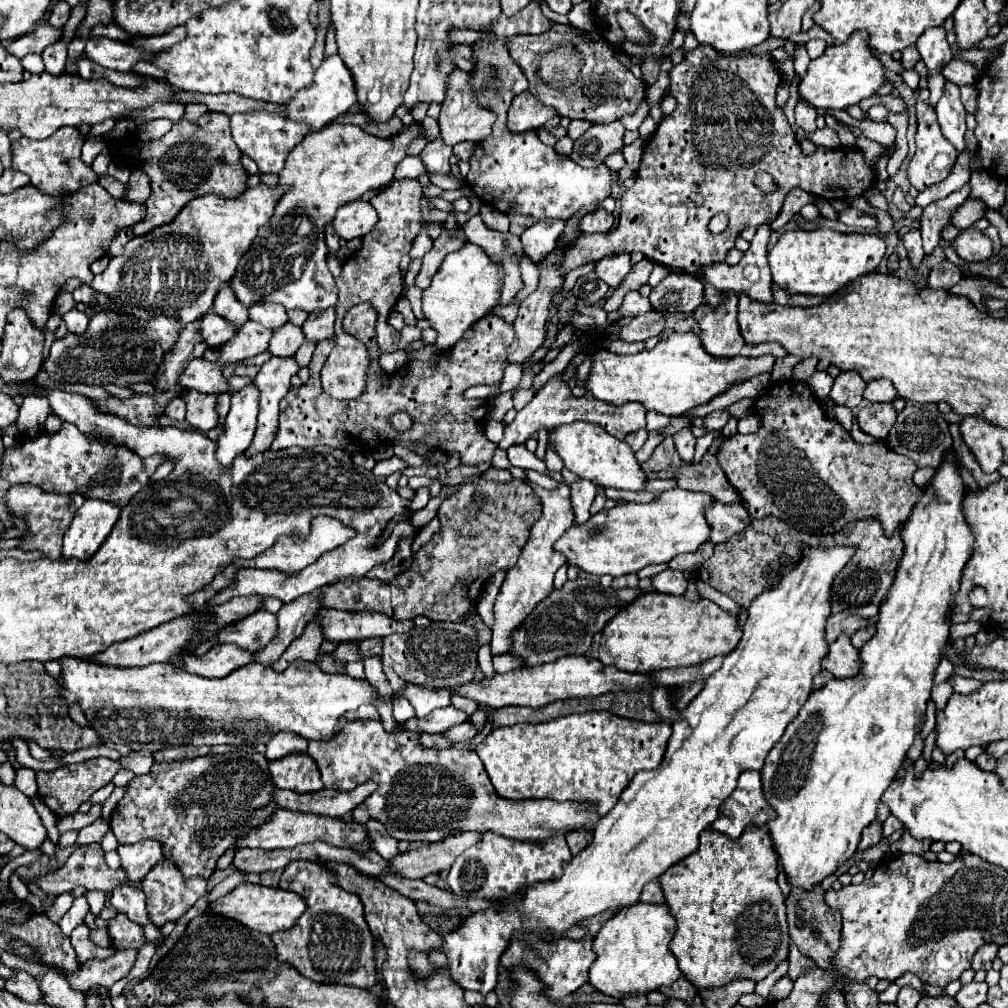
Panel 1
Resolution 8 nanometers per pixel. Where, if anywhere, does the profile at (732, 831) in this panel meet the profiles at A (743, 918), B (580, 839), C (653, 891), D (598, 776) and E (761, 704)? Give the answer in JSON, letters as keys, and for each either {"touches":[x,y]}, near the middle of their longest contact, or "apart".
{"A":{"touches":[740,835]},"B":"apart","C":"apart","D":"apart","E":{"touches":[731,792]}}

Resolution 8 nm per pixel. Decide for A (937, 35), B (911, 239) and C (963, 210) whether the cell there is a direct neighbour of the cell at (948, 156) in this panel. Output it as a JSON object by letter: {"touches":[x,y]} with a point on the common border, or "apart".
{"A":{"touches":[928,99]},"B":"apart","C":"apart"}

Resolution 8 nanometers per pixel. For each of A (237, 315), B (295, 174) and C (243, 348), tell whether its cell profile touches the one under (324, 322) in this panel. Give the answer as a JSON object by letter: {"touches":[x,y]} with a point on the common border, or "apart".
{"A":"apart","B":{"touches":[322,309]},"C":"apart"}

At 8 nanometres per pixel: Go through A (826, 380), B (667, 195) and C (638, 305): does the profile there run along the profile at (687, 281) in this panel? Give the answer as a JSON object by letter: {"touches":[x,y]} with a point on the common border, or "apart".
{"A":"apart","B":{"touches":[690,274]},"C":{"touches":[649,303]}}

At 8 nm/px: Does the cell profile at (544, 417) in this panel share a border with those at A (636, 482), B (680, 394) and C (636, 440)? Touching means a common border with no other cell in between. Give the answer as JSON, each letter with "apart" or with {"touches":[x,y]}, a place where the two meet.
{"A":{"touches":[594,424]},"B":{"touches":[616,405]},"C":{"touches":[633,432]}}

